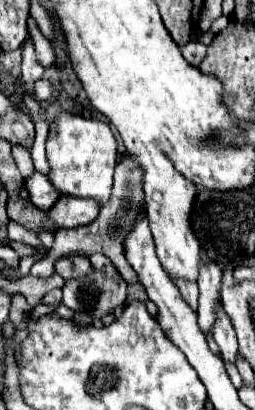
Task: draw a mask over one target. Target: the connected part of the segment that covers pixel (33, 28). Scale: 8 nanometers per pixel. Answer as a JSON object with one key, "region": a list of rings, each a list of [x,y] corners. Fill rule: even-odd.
{"region":[[[29,17],[29,33],[31,33],[31,39],[33,39],[33,43],[35,43],[35,51],[37,51],[37,59],[39,59],[39,63],[47,69],[47,67],[51,67],[53,63],[55,63],[55,53],[53,53],[53,49],[51,49],[51,43],[43,37],[43,33],[37,29],[37,25],[35,25],[35,21]]]}

